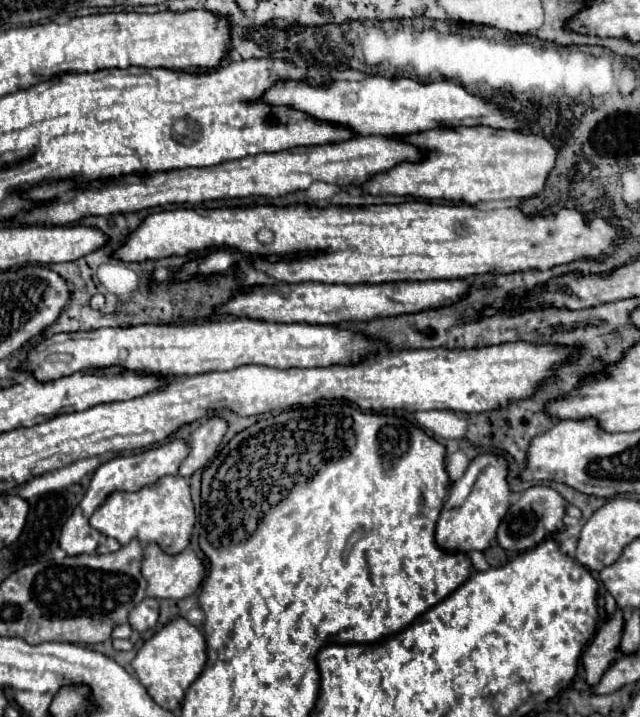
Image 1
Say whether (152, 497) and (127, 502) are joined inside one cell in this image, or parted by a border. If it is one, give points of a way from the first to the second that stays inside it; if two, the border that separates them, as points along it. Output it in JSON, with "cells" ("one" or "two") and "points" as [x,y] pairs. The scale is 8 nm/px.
{"cells":"one","points":[[129,507]]}

